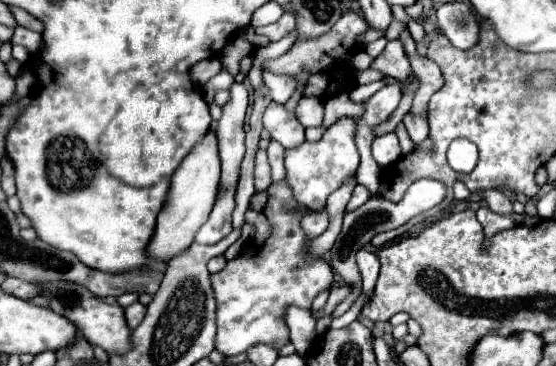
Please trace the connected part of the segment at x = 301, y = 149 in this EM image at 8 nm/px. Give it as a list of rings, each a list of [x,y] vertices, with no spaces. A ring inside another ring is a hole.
[[[340,118],[336,124],[332,124],[326,134],[318,142],[304,142],[298,148],[288,148],[284,154],[284,166],[286,166],[286,184],[292,190],[292,196],[298,204],[320,210],[326,204],[326,198],[350,172],[358,170],[360,154],[356,150],[356,122],[352,118]]]

